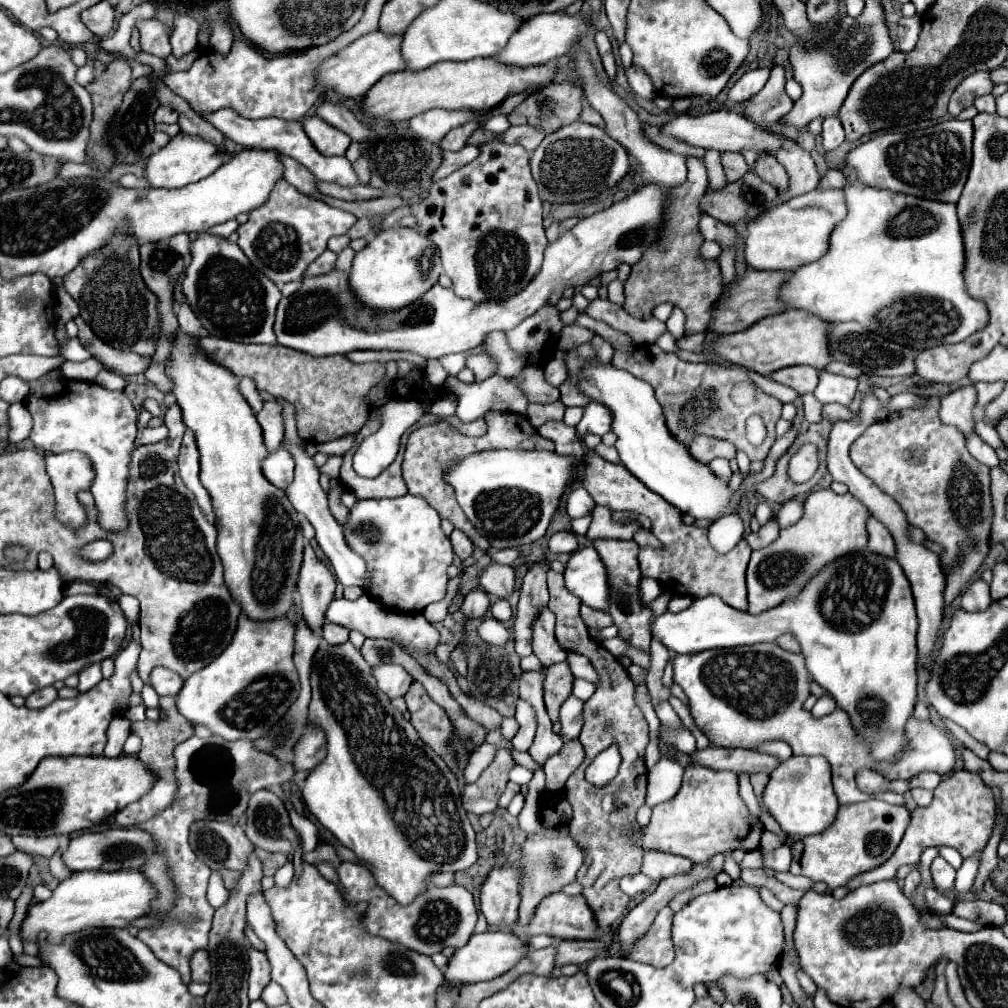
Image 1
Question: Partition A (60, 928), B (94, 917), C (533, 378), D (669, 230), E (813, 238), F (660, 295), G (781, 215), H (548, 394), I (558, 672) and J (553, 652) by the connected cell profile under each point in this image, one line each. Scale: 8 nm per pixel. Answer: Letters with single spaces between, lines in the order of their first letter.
A B
C H
D F
E G
I
J

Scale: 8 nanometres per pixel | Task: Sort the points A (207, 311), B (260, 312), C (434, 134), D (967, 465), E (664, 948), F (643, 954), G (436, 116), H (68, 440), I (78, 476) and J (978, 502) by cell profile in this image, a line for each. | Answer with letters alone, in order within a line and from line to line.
A B
C G
D J
E F
H
I

